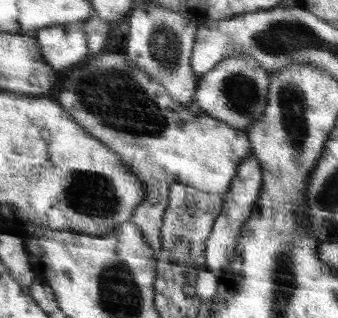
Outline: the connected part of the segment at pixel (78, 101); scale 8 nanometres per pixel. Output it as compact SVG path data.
M97 53L92 58L88 58L87 61L82 62L79 66L69 67L69 70L61 70L61 89L57 91L54 99L57 99L66 109L72 112L72 115L76 118L76 122L80 123L85 128L85 131L89 132L89 134L98 140L101 140L104 144L108 144L109 147L112 147L121 156L121 159L124 160L127 167L131 168L133 175L144 184L144 201L140 202L140 205L136 207L135 217L132 218L132 222L141 229L144 233L144 239L152 245L153 251L156 253L159 253L163 249L163 225L165 209L168 206L169 187L177 183L183 183L194 188L199 188L201 191L224 194L227 190L231 189L232 180L239 174L240 163L244 159L249 158L249 155L253 155L252 140L246 131L233 127L232 124L223 123L223 121L217 119L215 116L209 115L195 101L189 107L181 107L181 103L173 100L173 97L169 95L168 91L165 91L165 87L161 87L161 83L157 83L152 76L146 75L145 72L141 71L141 68L137 67L135 63L128 59L126 53Z

